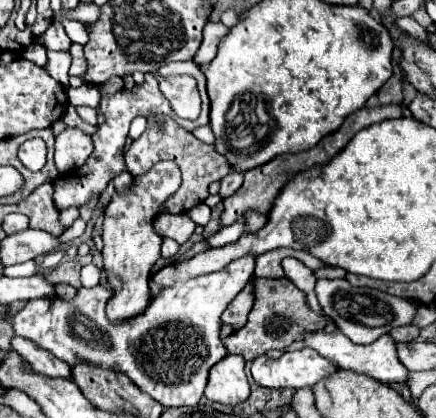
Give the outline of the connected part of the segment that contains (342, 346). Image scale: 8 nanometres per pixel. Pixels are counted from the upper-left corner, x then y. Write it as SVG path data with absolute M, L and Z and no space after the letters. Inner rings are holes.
M339 330L327 334L327 332L313 332L313 334L305 334L303 340L295 342L289 346L289 350L299 350L299 348L313 348L319 354L323 354L325 358L337 362L343 370L353 370L357 374L365 374L369 378L375 378L379 382L405 382L409 370L399 362L397 358L397 348L395 348L395 340L391 338L391 334L385 334L381 338L377 338L371 344L355 344L351 342L345 334L341 334Z

